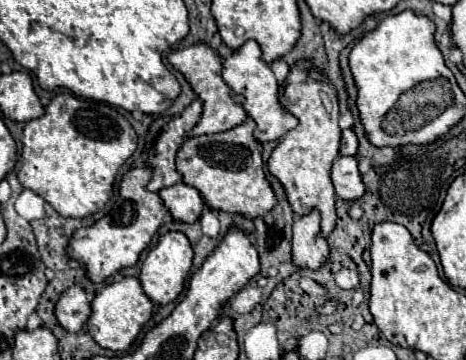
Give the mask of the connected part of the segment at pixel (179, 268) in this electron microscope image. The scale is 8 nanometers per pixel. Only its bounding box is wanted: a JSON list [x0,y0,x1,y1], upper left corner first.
[139,232,193,306]

